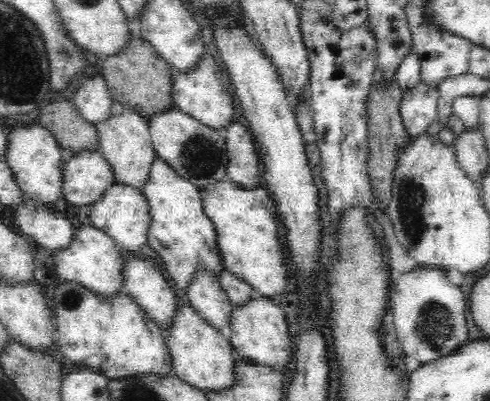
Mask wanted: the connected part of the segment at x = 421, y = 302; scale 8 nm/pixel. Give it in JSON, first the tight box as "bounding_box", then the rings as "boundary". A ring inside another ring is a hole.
{"bounding_box":[392,265,468,373],"boundary":[[[422,265],[415,266],[412,271],[402,274],[392,291],[392,313],[395,325],[395,332],[406,354],[408,370],[412,373],[426,363],[434,362],[452,355],[462,345],[468,343],[466,299],[458,286],[454,286],[448,280],[446,271],[431,269]]]}

